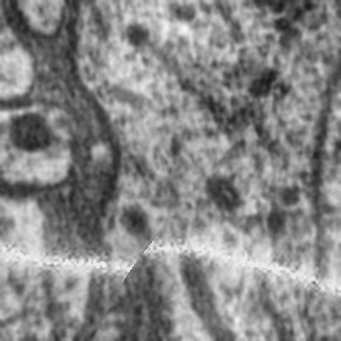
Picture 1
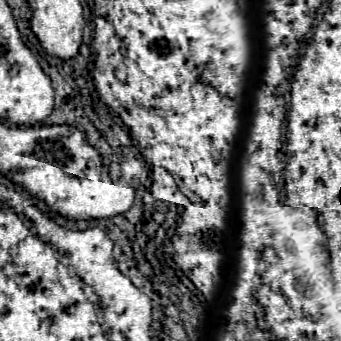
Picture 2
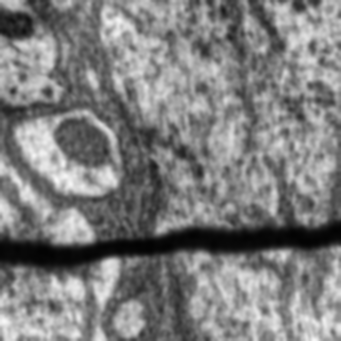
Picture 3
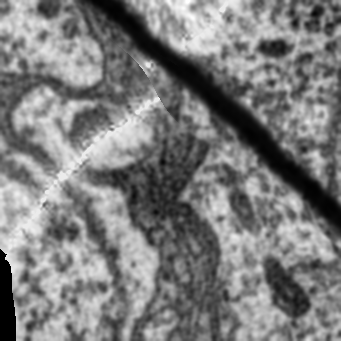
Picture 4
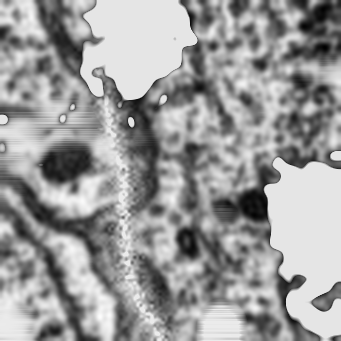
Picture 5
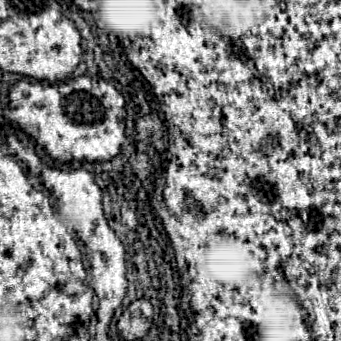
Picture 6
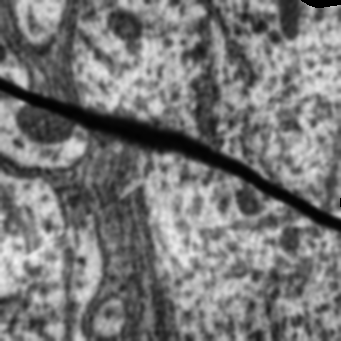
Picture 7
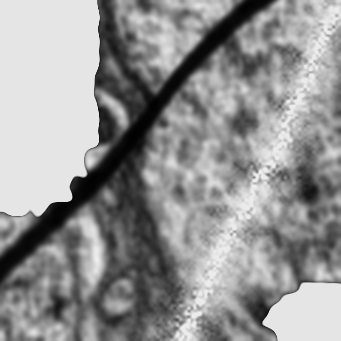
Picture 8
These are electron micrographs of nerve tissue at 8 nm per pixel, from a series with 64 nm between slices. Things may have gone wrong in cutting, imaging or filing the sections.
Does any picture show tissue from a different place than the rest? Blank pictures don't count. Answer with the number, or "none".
none

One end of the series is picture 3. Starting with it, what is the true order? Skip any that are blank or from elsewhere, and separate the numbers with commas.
3, 7, 8, 6, 1, 2, 4, 5

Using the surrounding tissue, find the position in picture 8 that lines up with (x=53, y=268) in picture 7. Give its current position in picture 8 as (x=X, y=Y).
(x=59, y=253)

